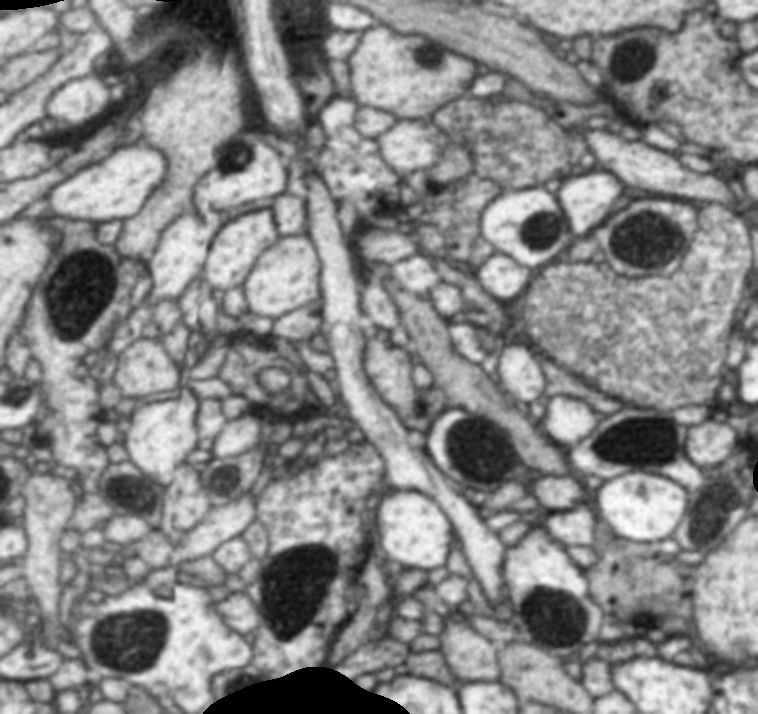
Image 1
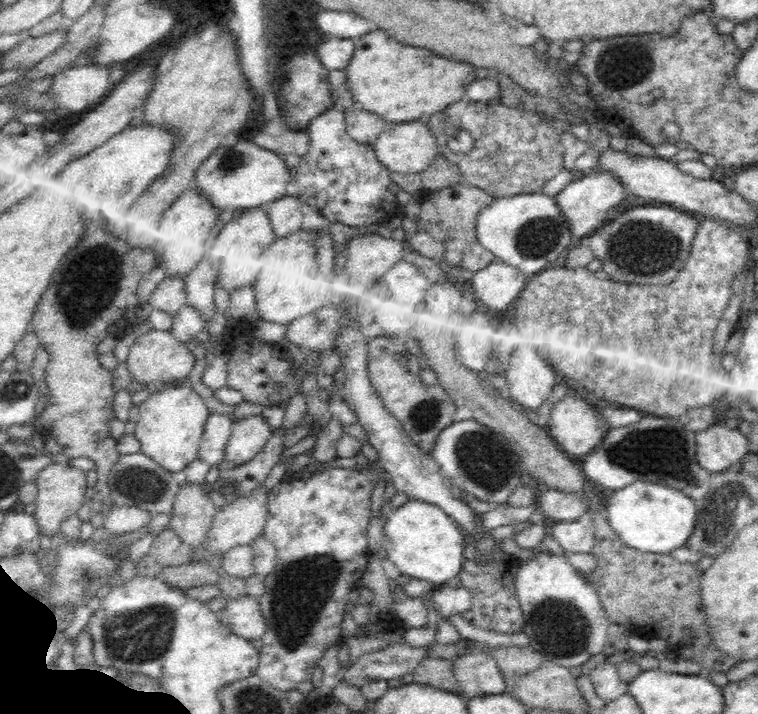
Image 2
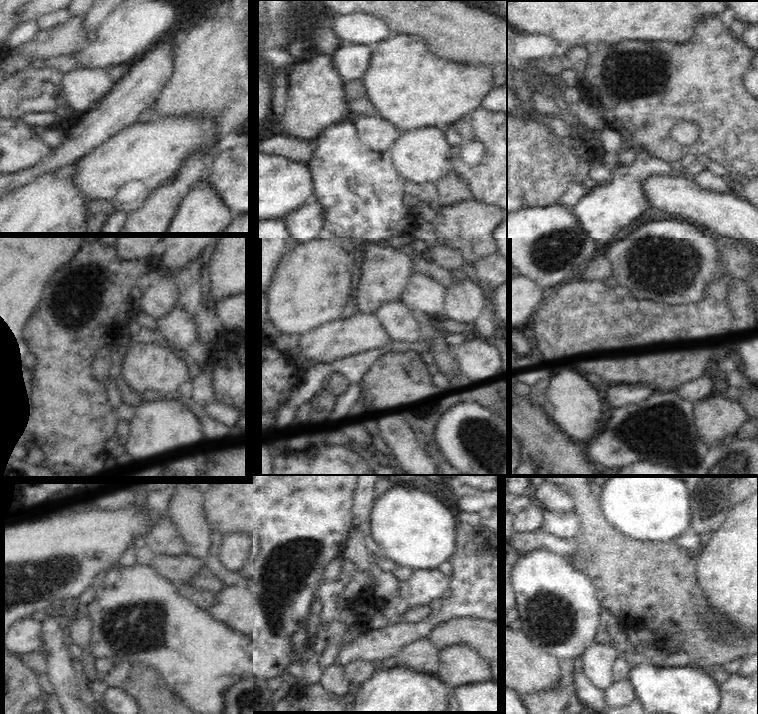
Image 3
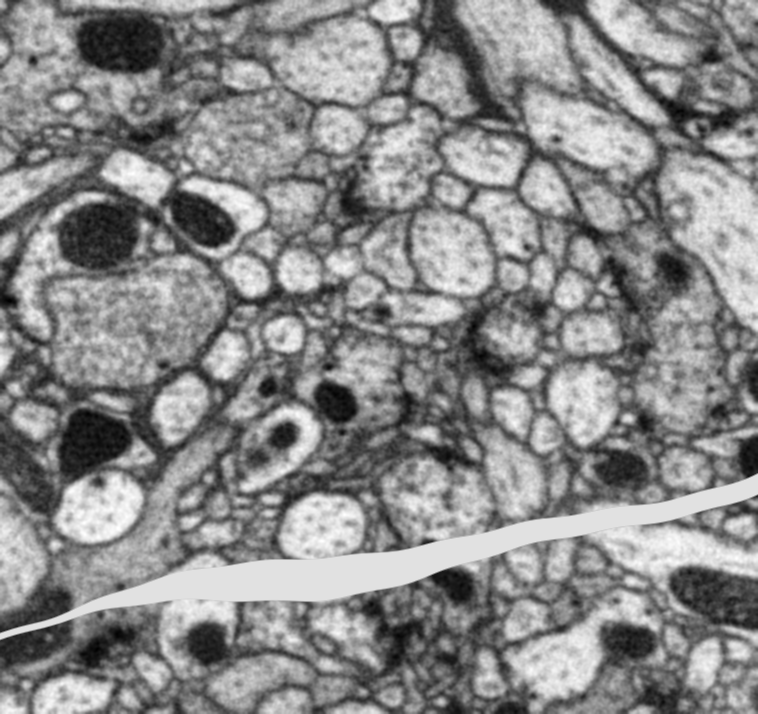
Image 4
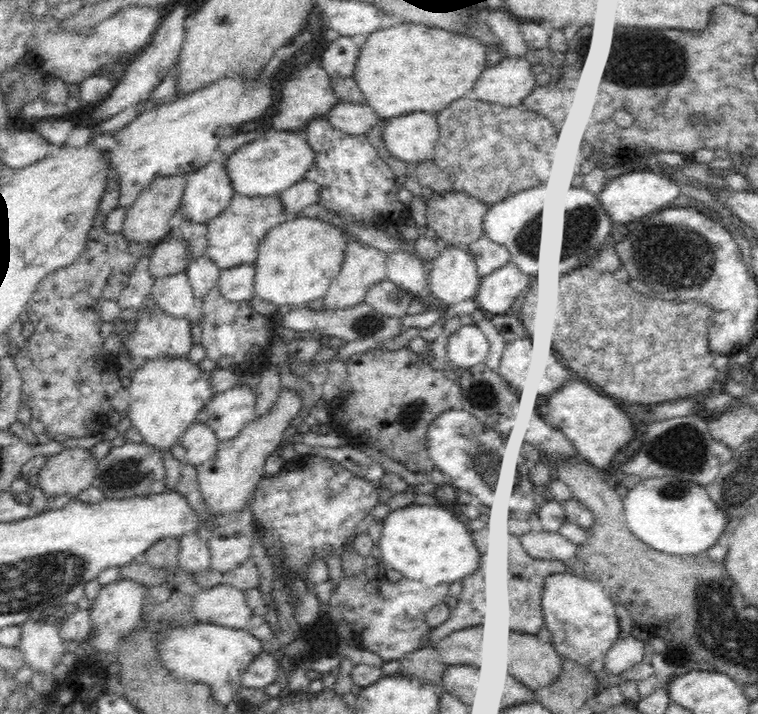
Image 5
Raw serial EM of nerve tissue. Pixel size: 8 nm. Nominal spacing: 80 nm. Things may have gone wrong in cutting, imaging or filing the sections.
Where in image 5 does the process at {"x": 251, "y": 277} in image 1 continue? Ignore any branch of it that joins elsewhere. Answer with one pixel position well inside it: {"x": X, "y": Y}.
{"x": 295, "y": 264}

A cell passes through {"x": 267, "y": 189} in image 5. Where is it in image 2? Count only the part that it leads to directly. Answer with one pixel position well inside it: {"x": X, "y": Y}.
{"x": 244, "y": 176}

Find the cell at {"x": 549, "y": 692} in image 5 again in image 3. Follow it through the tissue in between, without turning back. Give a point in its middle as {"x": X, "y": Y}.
{"x": 546, "y": 709}

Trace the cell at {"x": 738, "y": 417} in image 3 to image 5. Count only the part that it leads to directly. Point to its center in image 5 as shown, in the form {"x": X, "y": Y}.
{"x": 738, "y": 424}

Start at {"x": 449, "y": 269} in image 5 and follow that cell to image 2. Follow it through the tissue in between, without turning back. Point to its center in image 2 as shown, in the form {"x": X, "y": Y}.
{"x": 442, "y": 300}

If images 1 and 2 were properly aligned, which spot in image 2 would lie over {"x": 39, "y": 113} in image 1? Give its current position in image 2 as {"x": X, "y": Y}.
{"x": 34, "y": 102}

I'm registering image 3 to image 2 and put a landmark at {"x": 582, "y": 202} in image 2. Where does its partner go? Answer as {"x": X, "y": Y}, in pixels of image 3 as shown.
{"x": 592, "y": 217}

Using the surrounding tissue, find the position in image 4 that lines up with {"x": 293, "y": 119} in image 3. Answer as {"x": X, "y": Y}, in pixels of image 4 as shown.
{"x": 467, "y": 99}

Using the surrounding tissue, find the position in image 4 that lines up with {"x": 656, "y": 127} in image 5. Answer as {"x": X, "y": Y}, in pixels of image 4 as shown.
{"x": 106, "y": 106}

